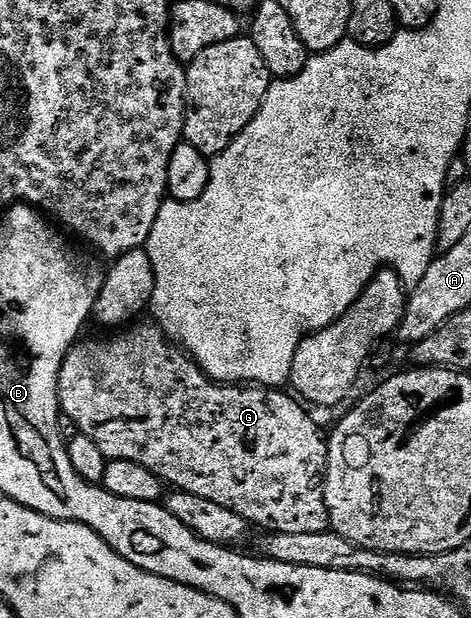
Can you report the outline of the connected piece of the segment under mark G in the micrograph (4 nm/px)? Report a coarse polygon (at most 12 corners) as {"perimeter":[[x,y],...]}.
{"perimeter":[[156,323],[78,339],[57,397],[106,460],[283,534],[330,531],[329,446]]}

